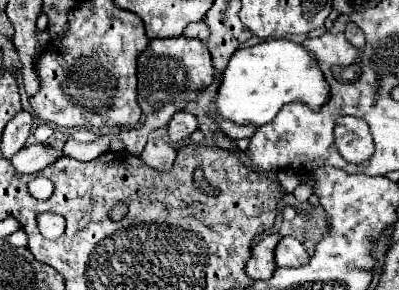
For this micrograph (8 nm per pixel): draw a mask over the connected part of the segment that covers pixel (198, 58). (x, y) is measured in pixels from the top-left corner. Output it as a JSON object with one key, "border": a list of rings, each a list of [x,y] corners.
{"border":[[[173,38],[173,40],[151,40],[149,50],[139,56],[139,66],[137,66],[137,78],[139,78],[139,104],[145,114],[145,124],[135,130],[118,131],[100,136],[97,140],[88,143],[81,143],[73,139],[68,139],[63,147],[63,154],[86,162],[91,161],[101,154],[109,151],[109,144],[113,138],[123,140],[125,150],[133,156],[139,156],[141,150],[147,143],[147,134],[155,128],[167,126],[171,116],[177,110],[183,110],[187,102],[195,100],[199,92],[203,92],[207,86],[213,84],[215,80],[215,68],[211,62],[211,54],[201,40],[191,40],[191,38]]]}

